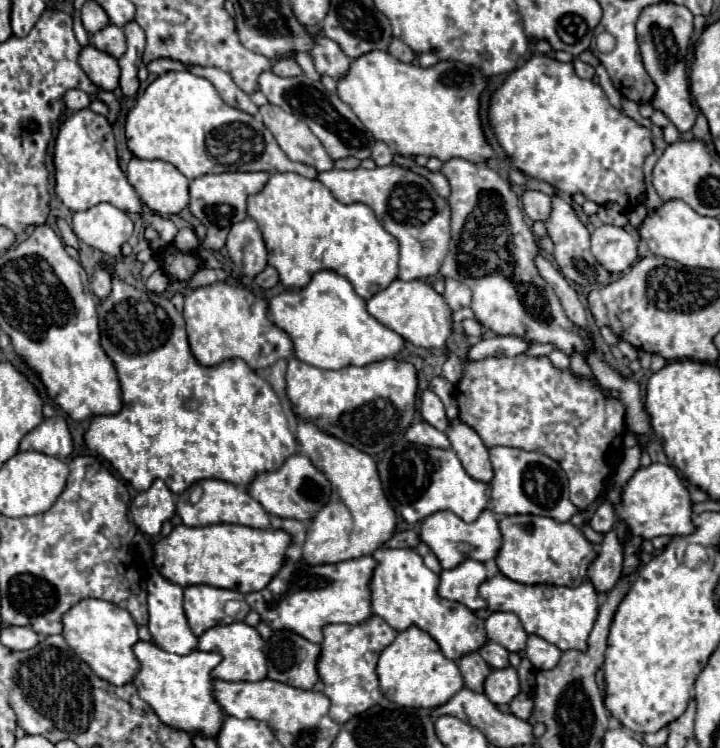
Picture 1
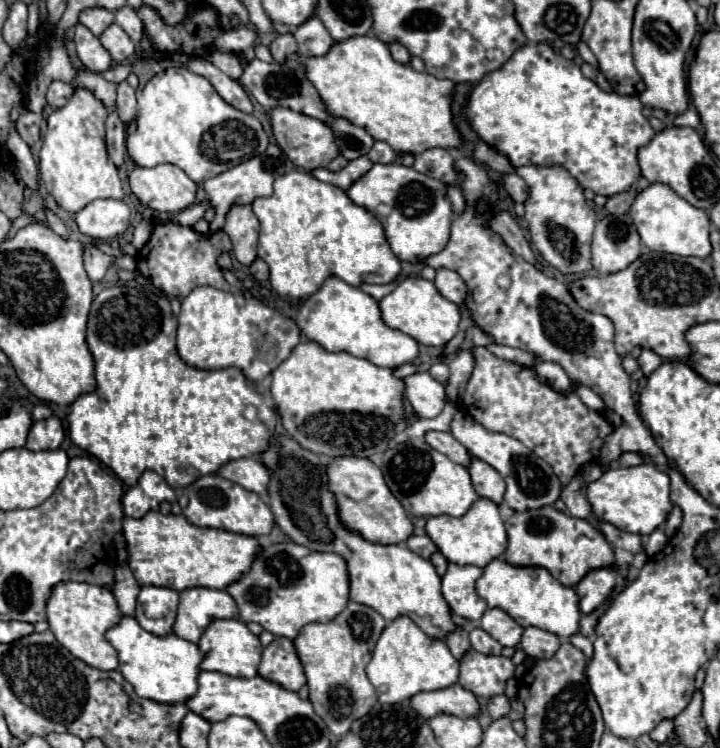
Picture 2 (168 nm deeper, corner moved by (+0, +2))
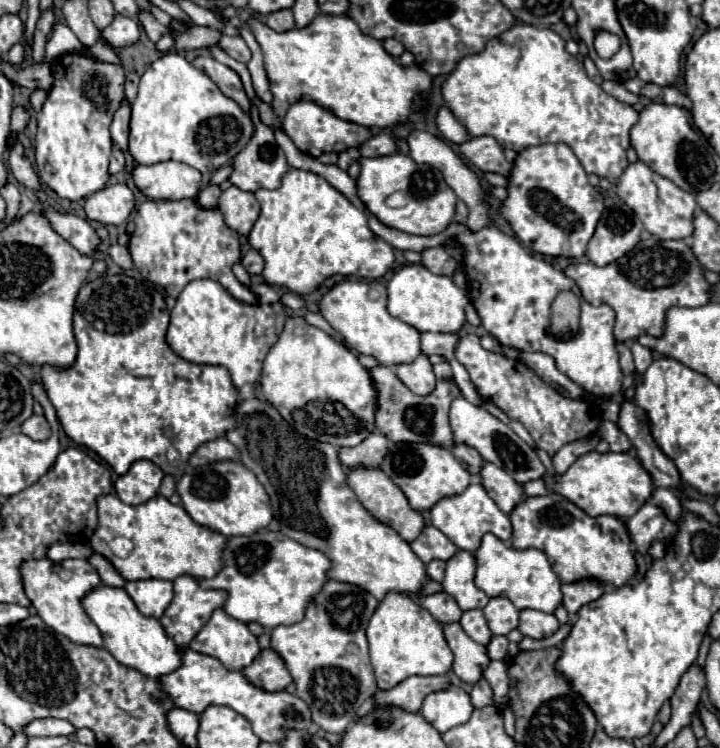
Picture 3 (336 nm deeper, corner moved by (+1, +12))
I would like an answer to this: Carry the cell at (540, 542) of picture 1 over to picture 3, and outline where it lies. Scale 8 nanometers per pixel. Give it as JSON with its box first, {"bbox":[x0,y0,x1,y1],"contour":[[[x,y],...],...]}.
{"bbox":[509,494,637,586],"contour":[[[545,494],[539,498],[525,498],[509,518],[513,522],[513,548],[535,548],[545,552],[561,582],[597,580],[603,584],[623,586],[637,572],[635,546],[625,522],[617,516],[591,518],[563,496]]]}

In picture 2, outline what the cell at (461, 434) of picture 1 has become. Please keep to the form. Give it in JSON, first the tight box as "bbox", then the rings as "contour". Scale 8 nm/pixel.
{"bbox":[468,456,504,504],"contour":[[[472,456],[472,462],[468,466],[468,472],[472,476],[472,486],[478,492],[478,496],[484,496],[496,504],[502,502],[504,496],[504,480],[502,476],[484,460]]]}

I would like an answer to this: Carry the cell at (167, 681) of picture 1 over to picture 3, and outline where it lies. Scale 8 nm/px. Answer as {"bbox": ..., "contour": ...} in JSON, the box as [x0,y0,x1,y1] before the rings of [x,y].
{"bbox":[81,584,179,678],"contour":[[[107,584],[95,586],[91,592],[87,592],[81,600],[83,610],[87,616],[95,622],[103,636],[103,646],[119,660],[121,664],[131,664],[131,668],[139,668],[145,676],[159,678],[165,676],[167,672],[173,672],[179,668],[179,650],[177,646],[165,632],[159,620],[143,616],[137,608],[131,596],[127,596],[125,588],[113,588]]]}

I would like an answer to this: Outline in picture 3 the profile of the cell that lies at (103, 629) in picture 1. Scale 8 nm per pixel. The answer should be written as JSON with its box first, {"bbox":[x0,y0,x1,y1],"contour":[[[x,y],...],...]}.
{"bbox":[21,558,103,646],"contour":[[[39,558],[39,560],[23,560],[21,562],[21,578],[23,578],[23,588],[31,604],[35,606],[39,618],[51,626],[55,632],[67,636],[69,640],[77,644],[93,644],[101,646],[103,638],[97,626],[89,620],[89,616],[83,612],[83,606],[79,600],[83,598],[83,592],[87,588],[95,588],[95,584],[101,584],[101,578],[95,568],[87,560],[59,560],[53,562],[49,558]]]}

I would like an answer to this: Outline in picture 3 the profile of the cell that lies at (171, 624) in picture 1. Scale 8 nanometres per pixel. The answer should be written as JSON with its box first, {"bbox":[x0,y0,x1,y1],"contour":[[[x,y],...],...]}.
{"bbox":[123,578,173,618],"contour":[[[157,578],[135,580],[125,582],[123,588],[133,598],[139,612],[151,618],[161,618],[161,614],[165,612],[165,608],[173,598],[173,584],[169,580],[157,580]]]}

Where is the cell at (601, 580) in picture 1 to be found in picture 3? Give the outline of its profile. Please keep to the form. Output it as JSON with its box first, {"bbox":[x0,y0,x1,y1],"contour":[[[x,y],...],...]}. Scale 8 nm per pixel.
{"bbox":[563,580,603,618],"contour":[[[581,580],[573,584],[563,584],[563,606],[569,612],[569,618],[575,618],[575,612],[583,606],[589,604],[591,600],[597,600],[603,594],[603,586],[595,580]]]}

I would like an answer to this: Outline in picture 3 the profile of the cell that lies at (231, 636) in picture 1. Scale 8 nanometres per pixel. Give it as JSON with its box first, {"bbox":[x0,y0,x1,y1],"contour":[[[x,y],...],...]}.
{"bbox":[189,608,259,670],"contour":[[[217,608],[189,644],[191,650],[215,656],[227,670],[243,670],[259,654],[257,638],[245,624]]]}

